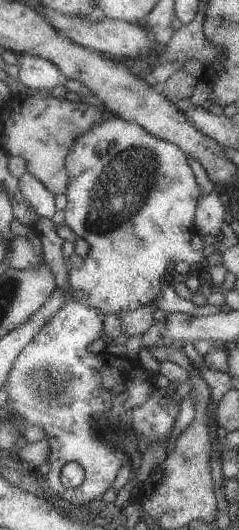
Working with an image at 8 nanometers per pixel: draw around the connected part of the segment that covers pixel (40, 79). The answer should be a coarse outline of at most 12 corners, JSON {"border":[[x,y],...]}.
{"border":[[21,55],[18,80],[50,91],[63,81],[46,58]]}

